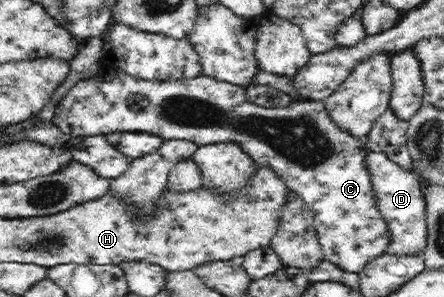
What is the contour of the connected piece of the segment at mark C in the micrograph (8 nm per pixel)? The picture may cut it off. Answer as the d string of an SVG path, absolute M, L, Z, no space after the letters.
M106 52L101 61L100 70L94 75L87 78L80 78L76 83L70 86L70 89L53 105L53 123L60 126L60 130L68 135L71 139L82 137L82 135L108 135L110 133L117 132L143 132L158 135L162 139L166 140L187 140L197 146L203 146L206 144L214 144L218 142L232 142L240 143L245 147L247 155L254 161L263 163L263 165L270 165L270 168L274 169L282 180L285 181L286 188L296 191L304 199L304 202L311 207L313 226L315 227L316 237L323 251L323 257L325 261L335 264L343 271L350 273L358 273L362 270L364 265L368 261L379 257L384 252L388 252L390 243L392 243L392 233L390 233L390 226L386 222L386 218L382 217L380 212L380 206L377 199L377 191L372 181L372 172L367 165L366 159L371 153L369 145L365 143L365 139L355 137L350 131L343 129L334 118L330 115L330 110L326 108L325 100L302 100L290 101L286 107L279 107L276 109L266 109L258 105L252 105L248 103L245 98L243 86L236 85L227 81L220 81L216 78L200 74L198 77L190 79L180 78L177 80L154 80L139 78L138 76L130 75L124 71L124 61L118 60L109 52Z

